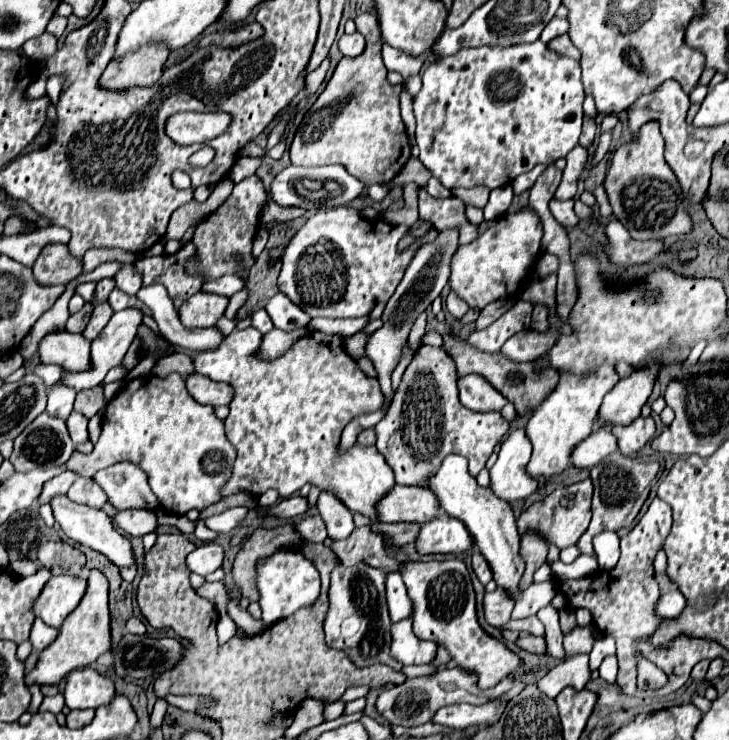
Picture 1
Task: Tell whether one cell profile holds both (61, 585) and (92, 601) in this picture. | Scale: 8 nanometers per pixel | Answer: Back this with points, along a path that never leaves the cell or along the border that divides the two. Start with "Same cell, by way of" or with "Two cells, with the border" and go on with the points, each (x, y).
Two cells, with the border (60, 628), (65, 618), (81, 603), (87, 591), (88, 582), (85, 575)

